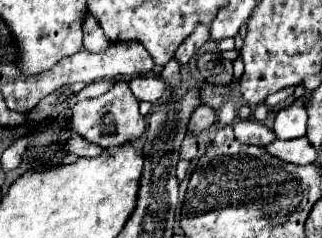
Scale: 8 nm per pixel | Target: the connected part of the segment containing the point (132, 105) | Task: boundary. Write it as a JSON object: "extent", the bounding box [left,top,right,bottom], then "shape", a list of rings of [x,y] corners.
{"extent":[70,80,146,148],"shape":[[[118,80],[106,94],[78,102],[72,108],[70,126],[76,134],[80,134],[82,138],[86,138],[94,144],[100,144],[106,148],[116,148],[116,146],[124,146],[124,144],[138,140],[142,136],[142,132],[146,130],[146,120],[138,112],[138,100],[132,96],[128,82]]]}

